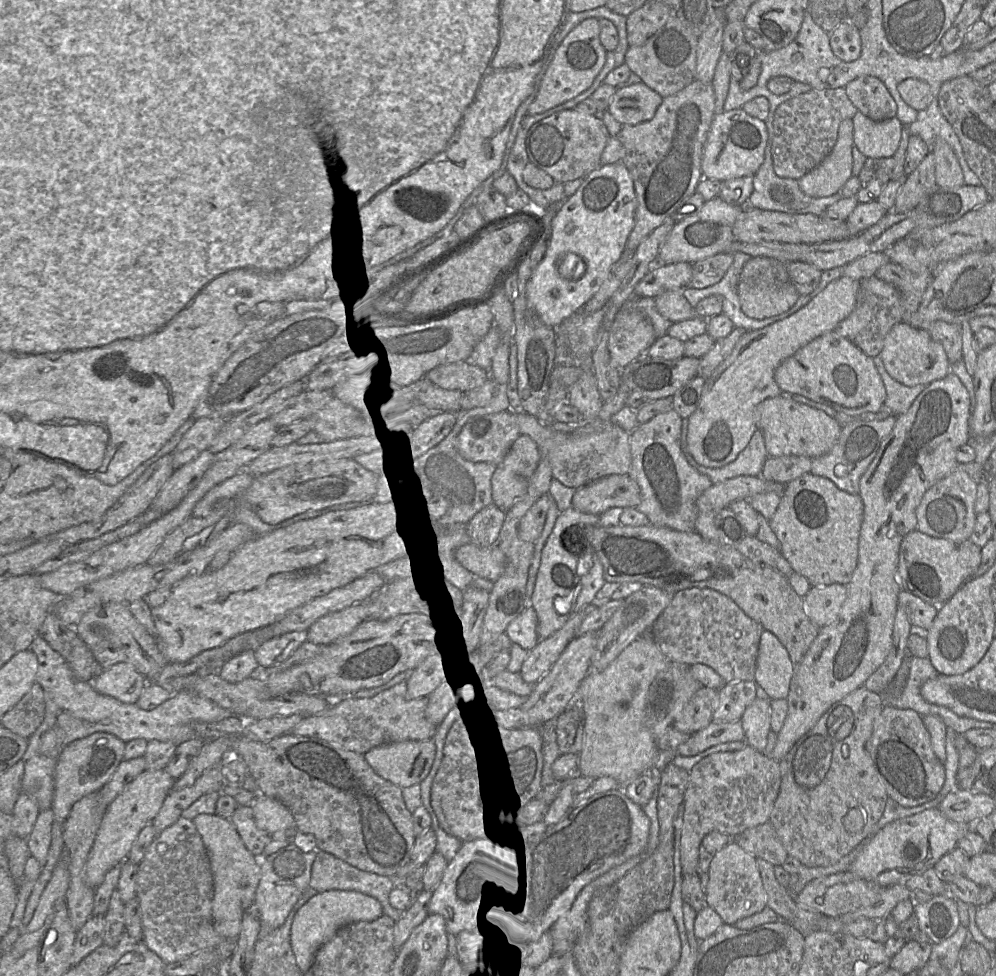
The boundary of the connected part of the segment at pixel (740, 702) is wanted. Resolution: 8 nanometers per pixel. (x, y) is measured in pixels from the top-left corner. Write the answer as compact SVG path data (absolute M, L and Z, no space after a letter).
M754 680L724 684L718 690L718 703L713 711L713 720L722 722L740 720L745 709L757 698L756 688Z

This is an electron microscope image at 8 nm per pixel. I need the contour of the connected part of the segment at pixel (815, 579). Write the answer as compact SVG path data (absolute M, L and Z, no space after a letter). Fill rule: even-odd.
M806 473L786 484L769 526L793 572L804 576L812 587L848 585L858 563L863 517L859 494L847 493L828 478Z

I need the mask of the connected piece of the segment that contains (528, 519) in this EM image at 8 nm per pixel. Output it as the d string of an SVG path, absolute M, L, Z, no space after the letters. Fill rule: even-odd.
M550 494L543 495L526 513L519 525L519 536L524 541L535 542L540 538L548 520L556 524L559 510Z

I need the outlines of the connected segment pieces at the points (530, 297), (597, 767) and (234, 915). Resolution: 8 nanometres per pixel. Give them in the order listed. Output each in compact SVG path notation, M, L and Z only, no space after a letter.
M621 161L601 165L592 171L577 191L564 201L551 220L551 236L544 258L526 287L528 304L545 325L557 327L580 310L598 291L610 267L625 250L626 241L635 224L636 206L633 180Z
M640 636L627 645L604 670L588 673L578 688L585 714L585 739L578 757L583 776L612 777L620 786L628 784L641 773L658 768L659 754L652 734L643 725L649 688L656 675L669 668L669 659L662 654L652 637Z
M216 813L199 814L193 822L207 850L213 874L214 895L211 914L213 927L224 939L236 939L245 911L255 903L261 877L261 861L247 850L229 819Z

